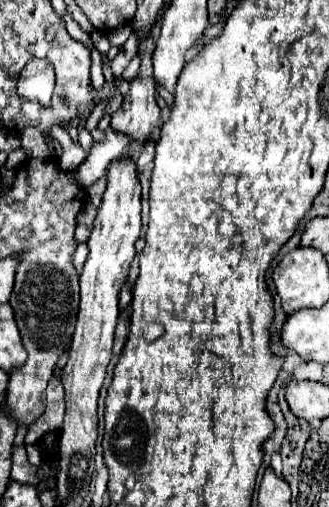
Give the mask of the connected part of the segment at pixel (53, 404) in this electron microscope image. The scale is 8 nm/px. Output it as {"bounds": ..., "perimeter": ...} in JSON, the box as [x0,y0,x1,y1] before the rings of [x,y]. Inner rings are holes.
{"bounds":[25,378,65,444],"perimeter":[[[51,378],[47,386],[47,408],[43,416],[31,428],[28,428],[25,444],[35,444],[47,432],[59,432],[63,424],[63,414],[65,414],[63,386],[61,386],[61,380]]]}

